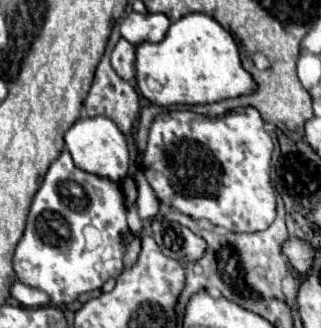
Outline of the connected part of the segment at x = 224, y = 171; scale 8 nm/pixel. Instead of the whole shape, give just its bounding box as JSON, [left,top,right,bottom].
[142,107,276,233]

